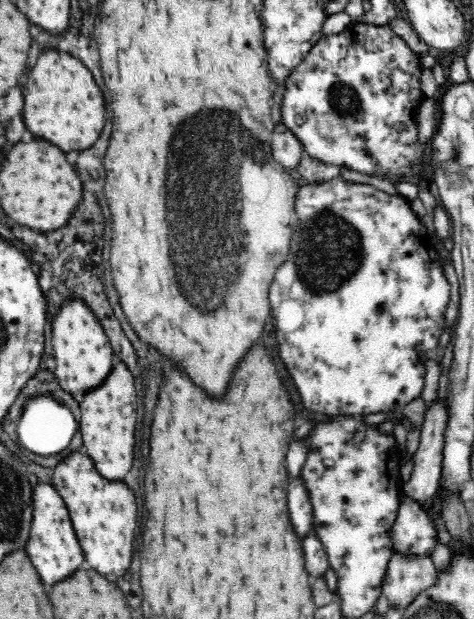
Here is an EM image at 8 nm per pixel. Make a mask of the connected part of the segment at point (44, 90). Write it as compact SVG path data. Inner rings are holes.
M45 50L31 70L31 80L25 82L23 94L23 118L29 132L53 142L63 152L85 150L101 136L105 126L103 94L81 59L69 53Z

